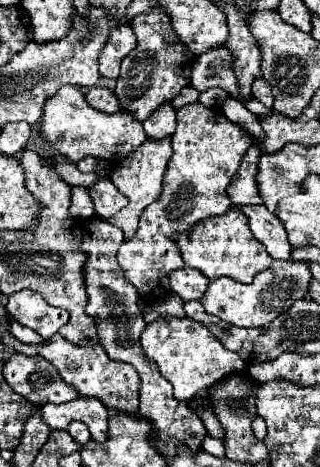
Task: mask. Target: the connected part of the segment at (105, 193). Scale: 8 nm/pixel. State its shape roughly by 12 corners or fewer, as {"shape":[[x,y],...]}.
{"shape":[[110,179],[94,183],[96,215],[110,219],[128,205],[128,199]]}

